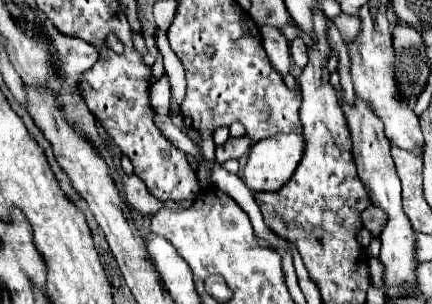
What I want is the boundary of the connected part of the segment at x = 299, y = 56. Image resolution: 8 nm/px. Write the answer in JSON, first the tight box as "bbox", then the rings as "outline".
{"bbox":[291,37,307,67],"outline":[[[297,37],[297,39],[291,41],[291,57],[293,57],[293,61],[299,67],[303,67],[307,63],[307,47],[305,47],[305,43],[303,43],[301,37]]]}

